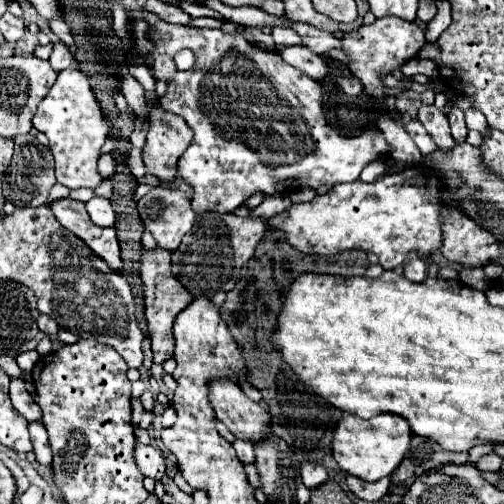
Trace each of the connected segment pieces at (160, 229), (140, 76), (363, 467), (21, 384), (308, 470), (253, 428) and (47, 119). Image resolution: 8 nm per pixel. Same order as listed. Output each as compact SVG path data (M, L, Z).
M159 185L139 199L139 215L159 247L175 251L185 233L193 227L195 213L189 197L179 189Z
M131 65L129 67L130 74L135 77L143 86L144 90L149 91L155 89L155 79L148 66Z
M381 413L371 419L345 415L337 423L331 443L331 453L343 471L365 481L377 481L381 477L389 477L395 473L395 469L405 459L405 453L409 451L411 439L413 433L405 417L397 417L393 413Z
M13 377L13 379L11 379L9 395L11 395L13 407L15 407L27 421L41 419L41 409L35 405L31 393L25 389L25 381L23 381L23 379L19 379L19 377Z
M305 463L301 467L301 477L303 477L303 483L307 485L307 489L315 489L317 485L327 481L327 469L319 463Z
M211 379L207 381L207 387L217 419L223 421L235 437L249 441L259 441L265 437L271 415L263 411L259 403L251 401L235 381Z
M77 67L61 71L47 97L39 103L33 125L49 139L49 149L55 157L55 175L61 185L69 189L95 189L101 183L101 175L97 173L97 157L105 143L105 137L109 135L109 125L91 93L85 73L81 73Z

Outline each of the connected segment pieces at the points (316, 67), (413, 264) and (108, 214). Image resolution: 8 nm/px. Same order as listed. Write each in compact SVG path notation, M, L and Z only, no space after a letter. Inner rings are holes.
M289 45L279 49L279 55L293 67L301 69L303 73L307 73L311 79L323 79L327 75L327 63L315 55L313 51L309 51L303 45Z
M411 259L409 263L405 263L405 277L413 283L421 283L427 279L427 263L423 259Z
M93 195L91 201L87 203L87 213L91 215L93 223L99 227L107 227L107 225L115 223L115 211L111 207L111 201L105 197Z

